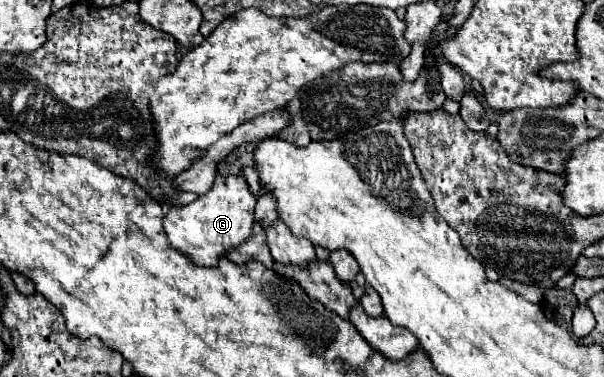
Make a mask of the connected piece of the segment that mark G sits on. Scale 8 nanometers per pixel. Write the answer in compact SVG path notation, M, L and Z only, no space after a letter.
M216 176L212 190L186 206L172 206L164 216L164 232L170 246L188 256L196 266L216 266L226 250L242 244L252 232L256 198L250 194L244 176Z

